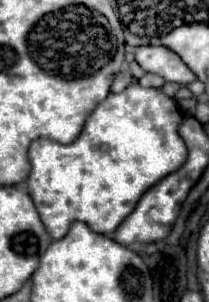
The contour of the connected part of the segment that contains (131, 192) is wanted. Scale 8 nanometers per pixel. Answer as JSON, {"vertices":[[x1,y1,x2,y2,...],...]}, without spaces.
{"vertices":[[131,84,121,94,109,94,87,118,87,124,79,138,71,144,59,144,47,138,39,138,29,148,31,174,27,178,29,196,47,228,47,232,59,240,67,234,71,222,85,222,99,234,111,234,133,212,139,198,161,178,175,172,187,158,187,148,177,134,177,126,183,120,183,112,175,106,173,98,167,98,157,88,143,88]]}

